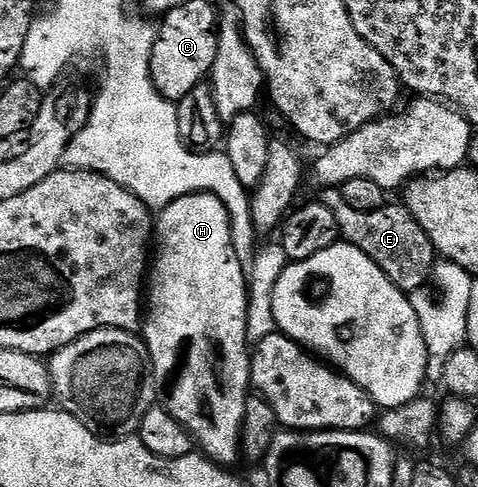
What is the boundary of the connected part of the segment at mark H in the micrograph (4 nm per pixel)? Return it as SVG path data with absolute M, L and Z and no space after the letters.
M197 192L191 196L180 198L169 204L167 208L161 209L156 216L156 227L152 233L156 243L152 248L152 263L148 268L148 287L144 292L144 343L146 353L150 355L150 371L154 374L157 395L160 397L161 407L165 408L176 422L180 422L183 428L190 433L190 439L200 447L201 455L207 460L213 460L216 464L223 466L234 466L240 460L240 445L242 442L242 419L246 409L248 393L251 391L250 382L250 357L248 343L246 340L245 320L247 306L247 283L248 274L240 266L236 254L232 250L232 230L230 229L230 215L220 202L210 192Z

